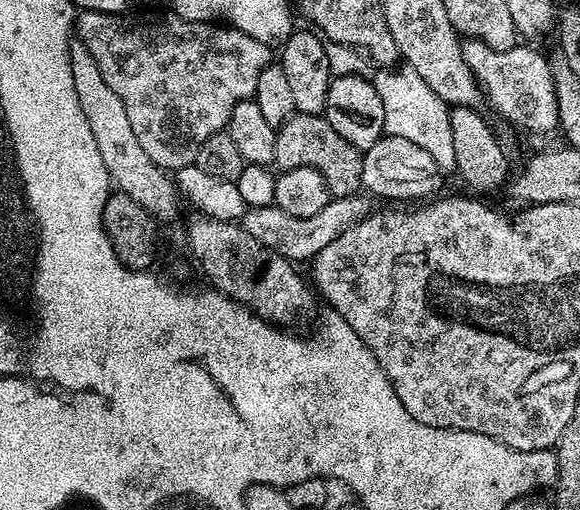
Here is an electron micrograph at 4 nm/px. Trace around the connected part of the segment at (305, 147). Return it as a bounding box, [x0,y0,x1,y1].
[273,112,363,199]

